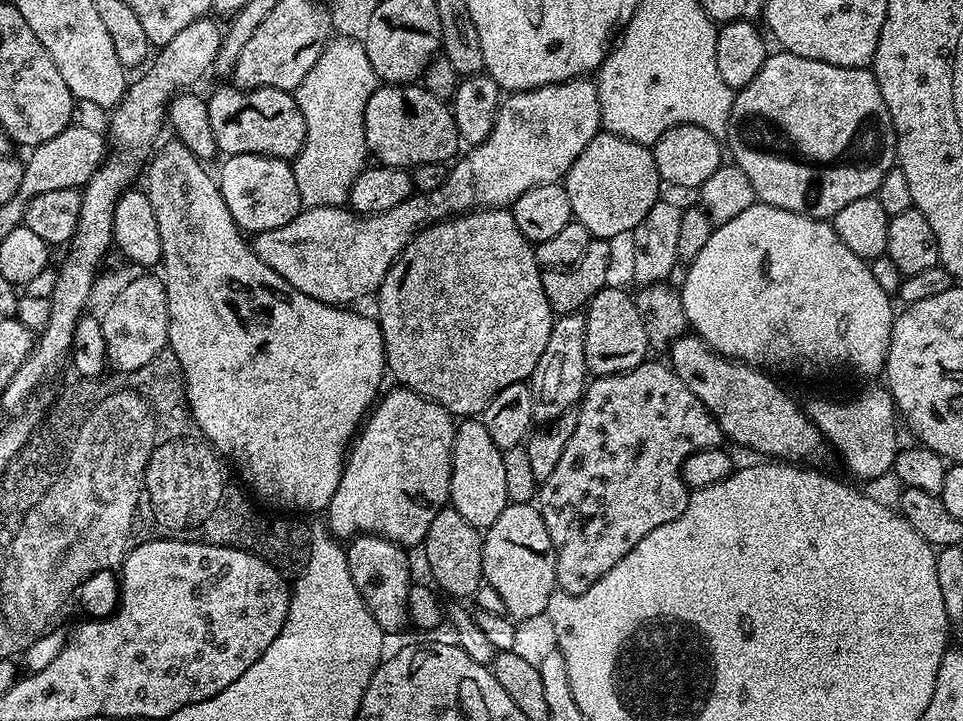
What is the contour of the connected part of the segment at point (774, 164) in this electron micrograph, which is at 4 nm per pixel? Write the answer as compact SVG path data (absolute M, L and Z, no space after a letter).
M776 50L768 55L762 70L758 70L758 74L754 74L754 82L750 82L733 95L726 148L727 151L728 148L732 151L731 159L734 163L750 178L750 184L754 186L754 194L759 203L769 204L778 210L797 212L815 220L831 221L832 217L838 214L838 210L850 206L850 202L858 202L858 198L875 196L878 186L882 186L882 178L886 178L888 171L897 163L896 131L892 125L890 114L886 110L886 102L882 102L882 90L878 90L876 76L871 70L830 66L830 62L802 58L798 54L790 54L783 50Z

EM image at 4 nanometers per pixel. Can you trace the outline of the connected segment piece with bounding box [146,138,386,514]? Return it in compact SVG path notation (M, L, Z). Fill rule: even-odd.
M175 138L166 140L155 149L154 155L147 161L148 185L146 185L146 191L150 198L150 206L154 206L154 218L158 218L158 234L162 238L162 254L160 255L162 269L164 268L162 279L170 314L168 348L178 358L178 362L182 362L188 408L192 411L192 417L196 419L196 424L202 430L202 434L210 441L213 448L235 469L239 479L249 489L252 487L256 491L255 499L257 501L265 500L269 504L269 506L267 505L269 509L283 510L288 514L323 513L327 509L330 498L334 498L334 490L338 490L338 482L344 472L346 453L349 451L362 421L369 415L370 409L381 391L380 383L383 382L384 376L386 380L384 339L379 319L373 318L371 315L369 315L370 317L363 316L360 312L352 312L356 310L348 306L333 306L318 302L314 298L302 294L302 290L294 290L294 286L290 286L290 282L286 282L277 272L270 270L270 266L266 266L266 262L262 262L262 258L258 258L258 254L252 249L251 243L246 239L245 233L241 232L236 225L234 218L230 218L230 210L226 210L226 202L220 193L217 177L213 173L211 176L204 169L207 167L194 154L190 154L190 150L186 150L186 146L182 146L180 140Z

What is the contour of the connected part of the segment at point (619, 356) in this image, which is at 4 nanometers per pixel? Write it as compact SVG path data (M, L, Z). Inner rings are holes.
M605 286L601 292L594 294L594 298L588 303L585 315L585 366L593 377L617 376L623 372L629 372L645 363L649 359L650 347L648 344L642 317L638 312L633 293L623 292L620 288Z

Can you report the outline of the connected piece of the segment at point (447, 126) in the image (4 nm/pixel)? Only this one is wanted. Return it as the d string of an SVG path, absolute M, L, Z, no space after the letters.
M416 82L377 87L366 104L365 141L369 153L373 157L376 155L381 165L405 170L420 164L444 164L462 148L451 107Z

